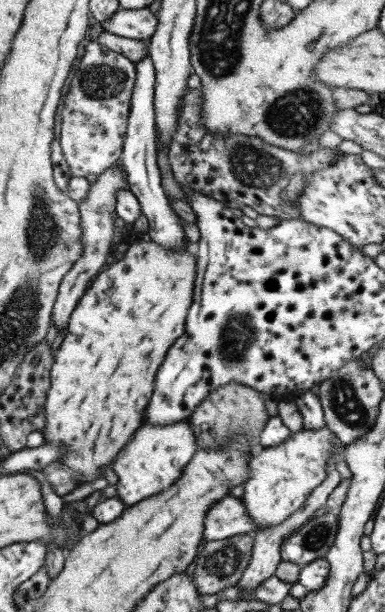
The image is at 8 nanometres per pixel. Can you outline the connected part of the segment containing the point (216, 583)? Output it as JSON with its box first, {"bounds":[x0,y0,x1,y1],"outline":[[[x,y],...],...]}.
{"bounds":[190,534,252,594],"outline":[[[252,534],[235,535],[221,540],[206,541],[190,566],[196,589],[201,594],[215,594],[219,590],[225,590],[228,586],[236,584],[243,569],[249,564],[252,546]]]}

